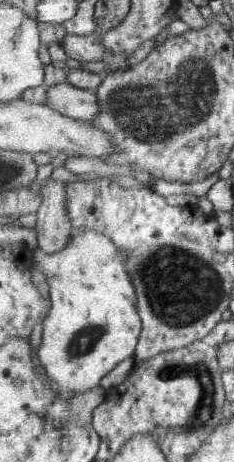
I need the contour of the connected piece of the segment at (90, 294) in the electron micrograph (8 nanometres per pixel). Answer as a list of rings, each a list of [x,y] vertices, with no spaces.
[[[86,230],[82,234],[74,234],[74,237],[70,240],[70,243],[56,253],[46,253],[42,248],[36,247],[35,250],[35,267],[39,269],[46,278],[48,278],[48,284],[50,285],[51,293],[51,307],[50,316],[46,318],[43,323],[43,335],[42,342],[40,343],[40,348],[37,352],[37,357],[42,363],[46,373],[51,378],[55,379],[55,382],[62,386],[64,391],[71,390],[74,393],[86,393],[86,391],[92,391],[100,385],[100,381],[112,373],[122,361],[126,361],[129,357],[134,357],[137,351],[138,342],[141,339],[141,333],[143,330],[142,319],[138,311],[138,295],[136,292],[136,287],[134,287],[133,280],[130,279],[128,275],[129,271],[127,268],[127,261],[129,260],[129,255],[121,250],[113,241],[110,236],[103,234],[102,232],[96,230]]]

